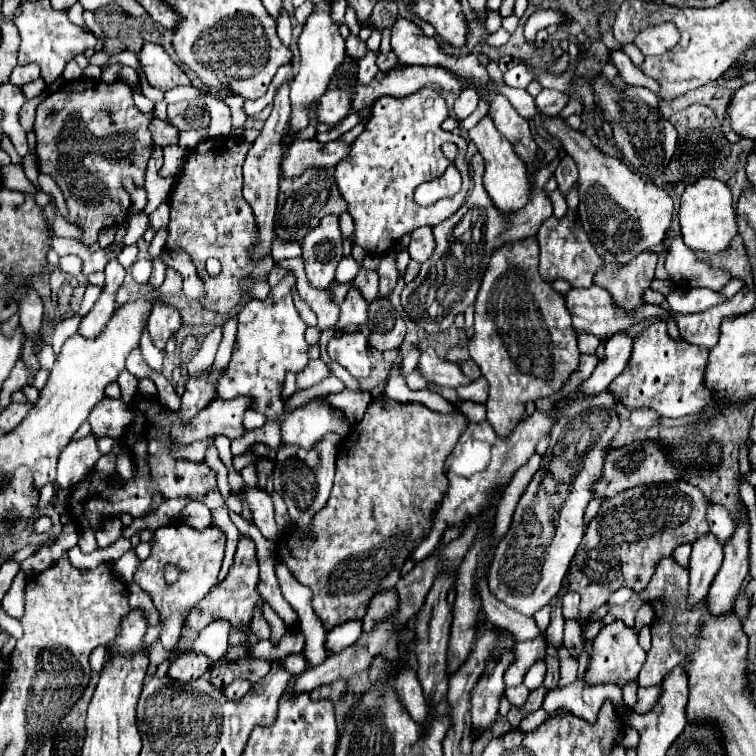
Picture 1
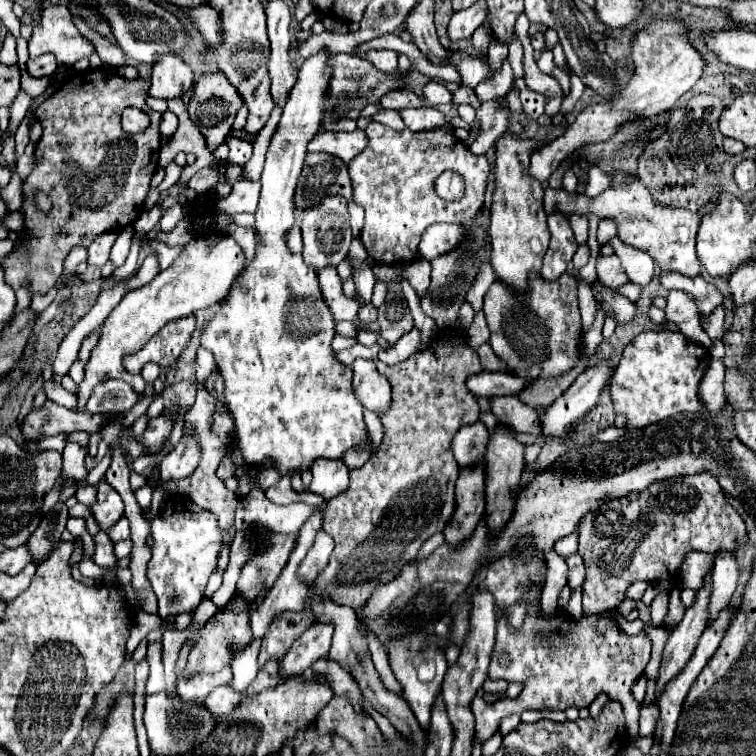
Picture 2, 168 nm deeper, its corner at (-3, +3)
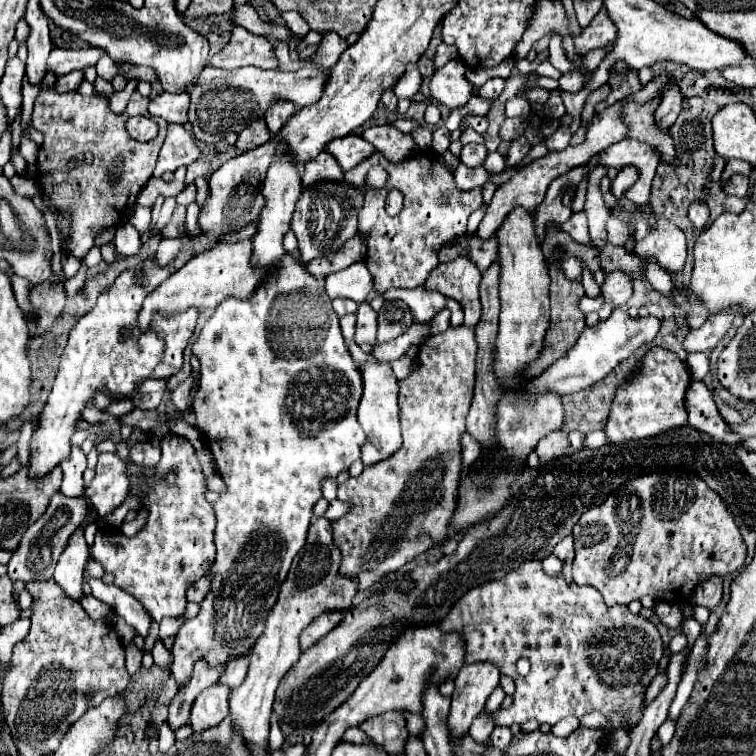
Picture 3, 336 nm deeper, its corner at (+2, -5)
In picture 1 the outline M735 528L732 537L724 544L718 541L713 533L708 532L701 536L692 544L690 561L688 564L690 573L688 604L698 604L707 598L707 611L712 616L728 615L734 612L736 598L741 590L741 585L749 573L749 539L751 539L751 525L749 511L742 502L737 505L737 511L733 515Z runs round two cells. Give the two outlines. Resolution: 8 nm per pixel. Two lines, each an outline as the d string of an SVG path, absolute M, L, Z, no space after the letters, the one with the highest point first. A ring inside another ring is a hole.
M743 502L741 505L737 505L737 511L735 511L733 518L735 528L732 537L724 543L724 559L717 575L713 578L713 584L711 584L707 594L707 611L712 616L728 615L728 613L734 612L738 592L741 590L741 585L749 573L749 539L751 539L749 530L751 525L748 508Z
M708 532L692 544L688 604L698 604L707 594L724 559L724 544Z

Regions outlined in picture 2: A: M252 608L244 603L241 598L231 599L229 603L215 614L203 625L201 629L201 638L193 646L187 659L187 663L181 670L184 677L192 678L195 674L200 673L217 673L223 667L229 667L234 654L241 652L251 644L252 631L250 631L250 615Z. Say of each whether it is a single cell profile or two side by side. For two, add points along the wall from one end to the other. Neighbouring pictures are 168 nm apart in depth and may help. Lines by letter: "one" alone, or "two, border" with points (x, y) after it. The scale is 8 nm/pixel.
A: one

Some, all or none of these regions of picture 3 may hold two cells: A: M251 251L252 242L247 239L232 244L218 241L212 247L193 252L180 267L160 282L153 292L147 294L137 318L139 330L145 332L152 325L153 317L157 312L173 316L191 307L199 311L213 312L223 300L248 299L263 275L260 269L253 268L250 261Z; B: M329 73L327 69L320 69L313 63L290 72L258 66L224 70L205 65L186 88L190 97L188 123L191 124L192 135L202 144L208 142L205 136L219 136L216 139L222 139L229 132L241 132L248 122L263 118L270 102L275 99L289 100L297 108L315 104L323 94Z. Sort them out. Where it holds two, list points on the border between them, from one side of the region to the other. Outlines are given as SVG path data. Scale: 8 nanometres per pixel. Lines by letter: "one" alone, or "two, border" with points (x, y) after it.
A: one
B: one

